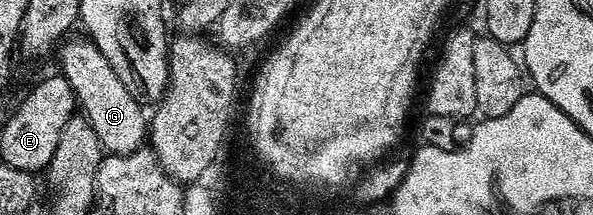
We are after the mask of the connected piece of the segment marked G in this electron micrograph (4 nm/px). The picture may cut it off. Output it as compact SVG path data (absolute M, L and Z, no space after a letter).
M67 37L61 43L62 51L58 54L58 62L62 65L60 73L68 80L68 84L72 84L74 97L81 113L92 124L92 132L96 132L106 154L131 154L134 150L143 149L148 138L148 114L142 111L143 103L134 98L132 92L128 92L124 80L120 80L120 76L116 76L116 68L112 68L112 64L108 64L104 52L100 52L100 48L96 48L96 44L90 41L89 37L81 37Z

